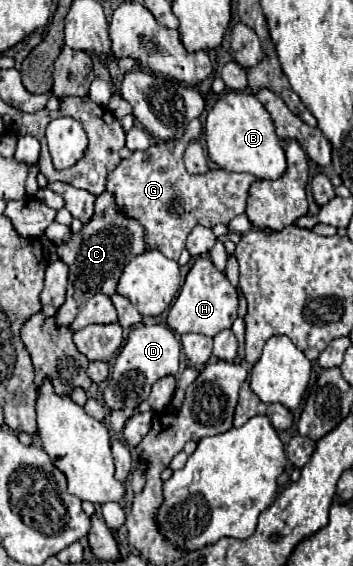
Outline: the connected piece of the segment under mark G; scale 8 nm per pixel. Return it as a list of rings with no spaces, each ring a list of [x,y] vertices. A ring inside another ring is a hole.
[[[196,118],[188,124],[180,142],[156,142],[144,152],[134,152],[108,174],[108,190],[116,196],[120,210],[146,228],[148,250],[158,250],[172,260],[180,258],[188,232],[196,224],[212,228],[216,224],[228,224],[234,216],[244,214],[248,188],[256,180],[252,174],[238,174],[220,168],[202,176],[188,174],[182,162],[182,154],[188,144],[186,138],[198,138],[200,132],[202,122]]]

